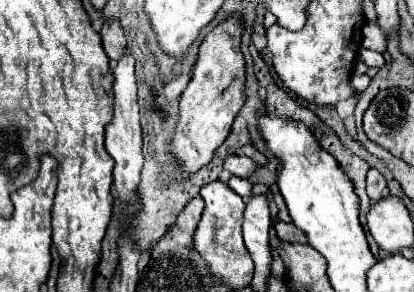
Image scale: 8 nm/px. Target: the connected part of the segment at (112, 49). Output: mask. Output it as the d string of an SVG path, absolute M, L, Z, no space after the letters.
M116 20L104 22L100 36L102 36L102 46L104 46L110 62L116 62L116 58L120 58L120 50L126 50L126 38L124 38L120 24Z

